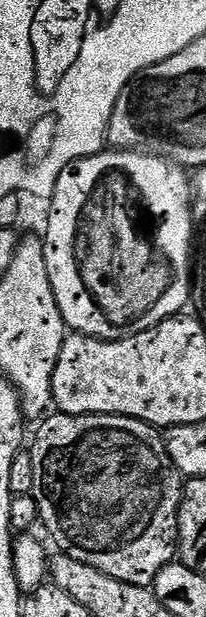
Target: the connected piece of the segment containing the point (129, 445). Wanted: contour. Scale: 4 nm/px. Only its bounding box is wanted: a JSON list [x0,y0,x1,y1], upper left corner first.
[29,412,184,588]

